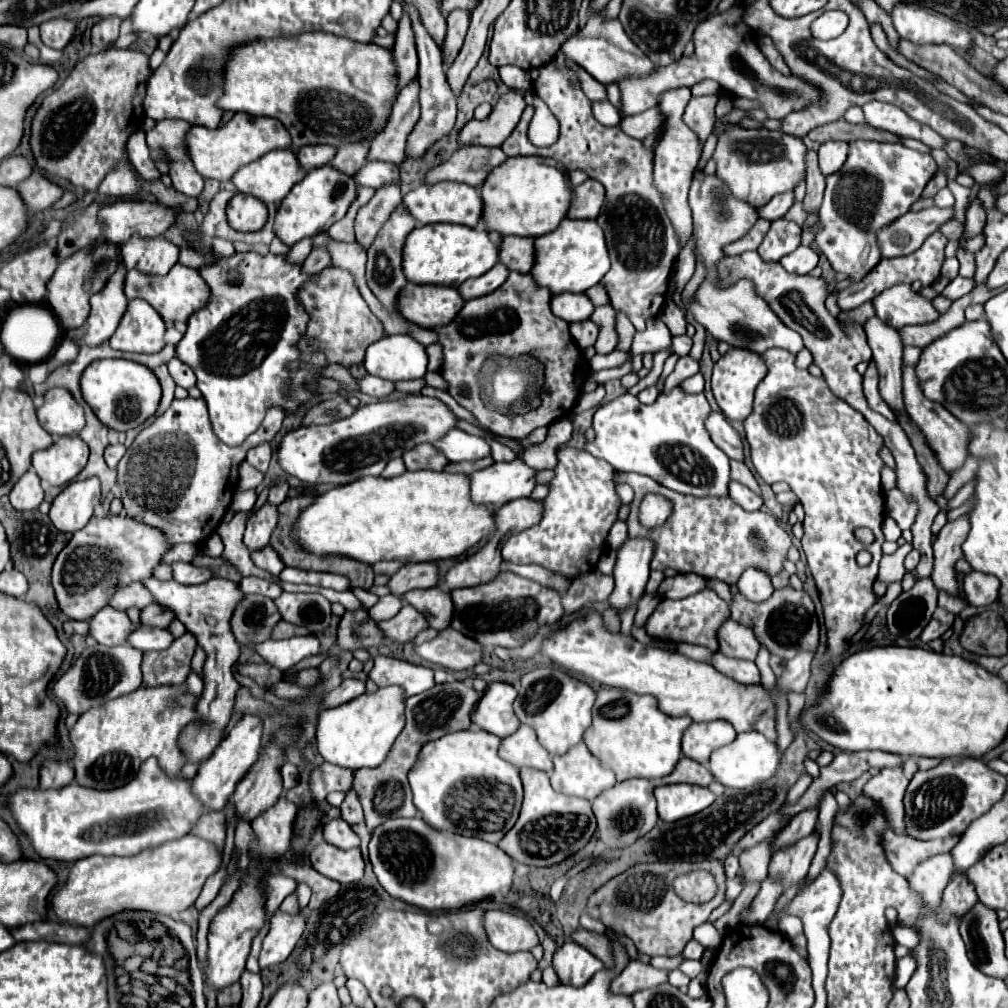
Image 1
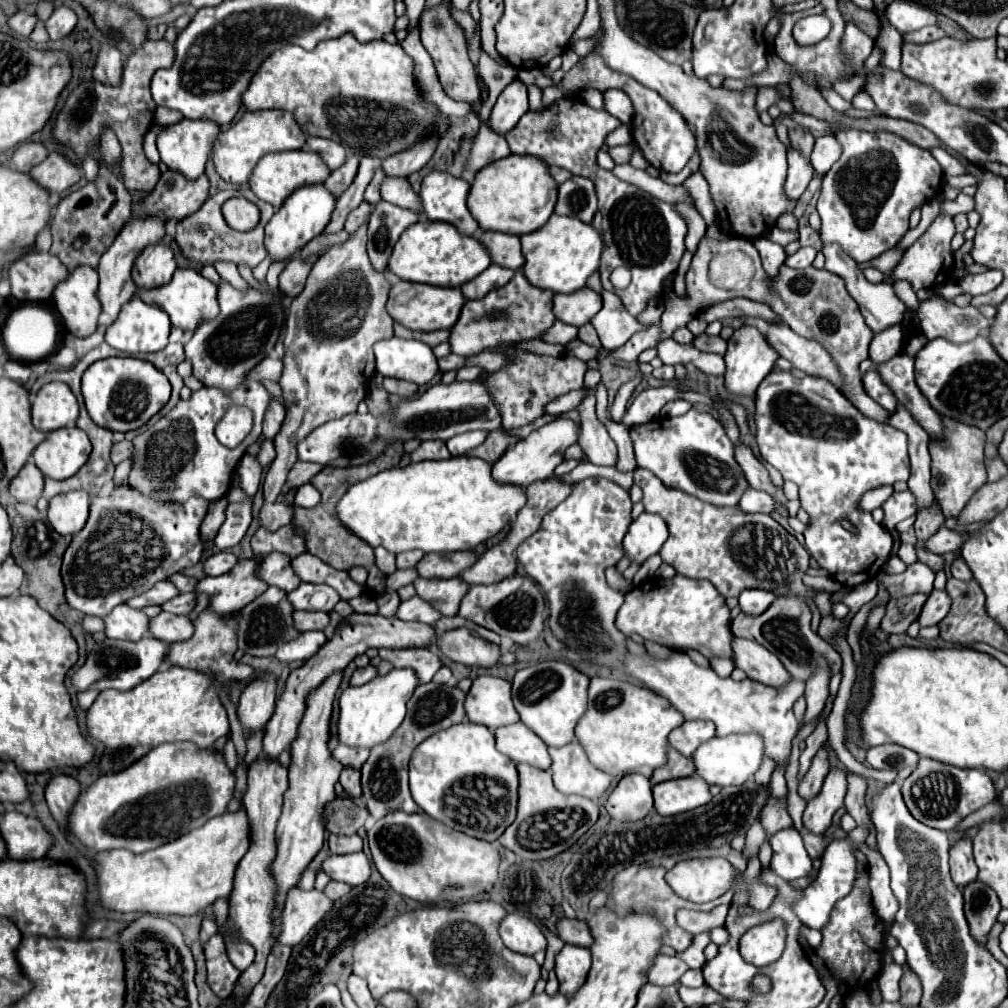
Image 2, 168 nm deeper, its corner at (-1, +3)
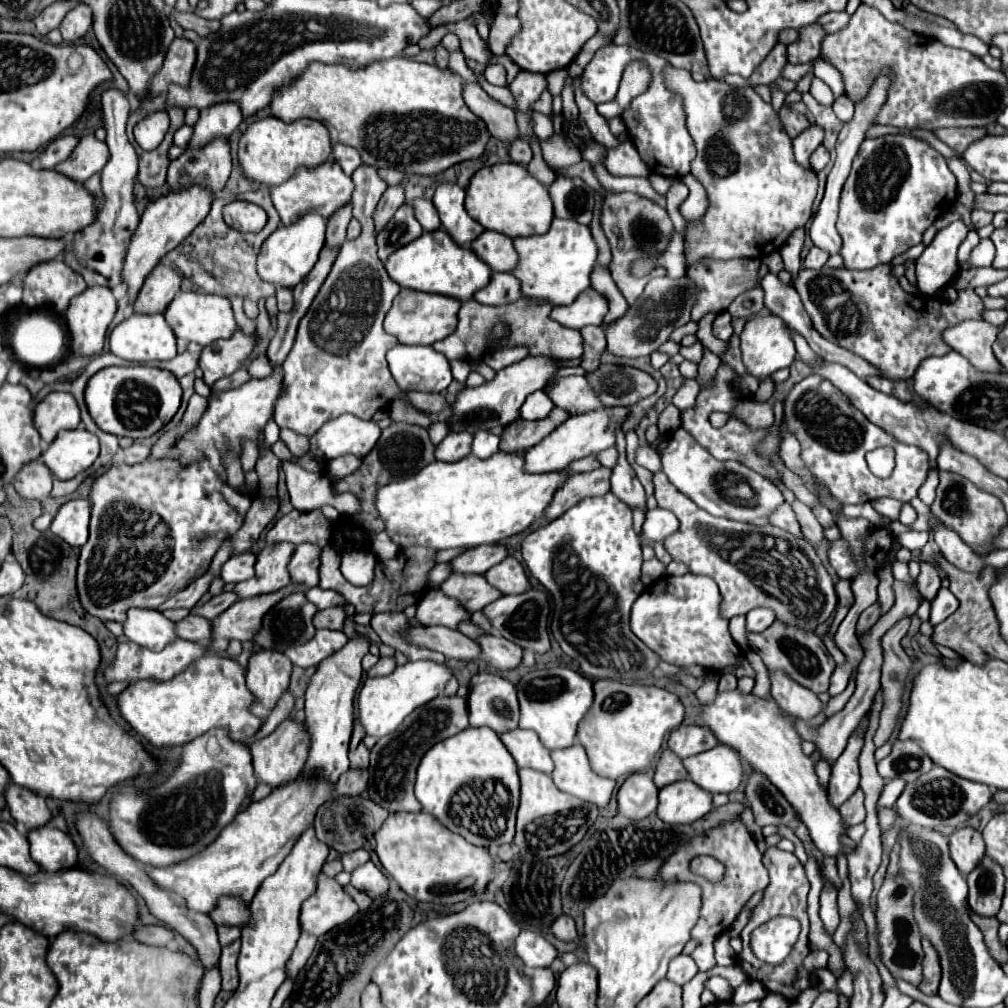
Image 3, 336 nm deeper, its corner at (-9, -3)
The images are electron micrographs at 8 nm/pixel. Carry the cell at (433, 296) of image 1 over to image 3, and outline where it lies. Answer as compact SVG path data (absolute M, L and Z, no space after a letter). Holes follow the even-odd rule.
M401 289L399 295L395 297L383 325L385 325L385 331L395 335L399 339L399 343L403 343L403 345L431 345L455 331L455 325L459 323L459 319L457 319L459 307L461 307L461 301L453 299L453 297Z

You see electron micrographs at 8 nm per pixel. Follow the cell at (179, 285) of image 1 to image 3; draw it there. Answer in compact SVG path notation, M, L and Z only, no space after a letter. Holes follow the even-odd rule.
M179 291L175 299L167 305L165 309L165 319L173 327L175 335L187 341L195 341L199 345L209 345L211 341L217 339L227 339L233 335L237 323L231 311L231 305L225 297L219 295L209 295L209 293L199 293L199 291Z

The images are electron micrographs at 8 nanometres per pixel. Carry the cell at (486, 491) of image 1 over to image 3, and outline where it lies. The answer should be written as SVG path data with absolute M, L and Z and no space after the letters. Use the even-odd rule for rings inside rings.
M613 407L613 409L597 409L583 415L569 417L563 425L559 425L555 431L551 431L543 441L533 445L529 451L525 451L525 473L561 473L567 471L569 465L577 459L583 459L587 455L599 453L607 447L615 445L615 427L623 423L629 409L625 407Z

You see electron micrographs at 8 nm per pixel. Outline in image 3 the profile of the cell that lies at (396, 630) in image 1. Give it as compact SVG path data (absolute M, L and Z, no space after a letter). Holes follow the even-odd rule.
M427 591L417 601L417 613L415 619L421 625L443 625L457 629L457 623L463 619L469 619L467 611L451 597L445 597L441 591Z

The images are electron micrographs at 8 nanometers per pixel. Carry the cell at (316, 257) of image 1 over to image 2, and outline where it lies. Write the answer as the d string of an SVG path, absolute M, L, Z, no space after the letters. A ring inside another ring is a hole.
M293 257L293 259L287 263L287 267L283 269L283 273L279 275L279 291L281 291L287 299L297 297L297 295L303 291L303 287L305 287L309 269L311 269L311 267L309 267L303 259Z

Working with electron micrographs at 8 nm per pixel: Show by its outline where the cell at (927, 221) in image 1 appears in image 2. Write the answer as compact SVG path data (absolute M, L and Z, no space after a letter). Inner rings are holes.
M959 193L957 199L953 201L945 201L943 207L941 207L941 213L949 213L949 215L957 215L957 213L969 213L975 209L975 199L965 195L965 193Z

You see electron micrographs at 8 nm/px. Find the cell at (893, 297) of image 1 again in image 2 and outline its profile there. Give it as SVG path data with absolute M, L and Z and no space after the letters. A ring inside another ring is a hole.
M941 297L921 301L917 317L929 339L943 337L953 343L967 343L979 335L987 335L991 325L991 321L983 319L975 307L957 307Z

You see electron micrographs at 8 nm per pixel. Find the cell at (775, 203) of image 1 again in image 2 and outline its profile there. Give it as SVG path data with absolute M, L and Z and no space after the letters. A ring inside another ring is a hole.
M795 147L787 149L787 163L789 163L789 175L785 181L785 193L791 199L799 199L813 177L813 167L809 159Z

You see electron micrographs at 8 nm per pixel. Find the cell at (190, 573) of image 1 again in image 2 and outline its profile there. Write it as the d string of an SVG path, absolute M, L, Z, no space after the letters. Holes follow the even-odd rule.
M219 551L219 553L213 553L211 557L207 557L207 561L203 565L203 571L207 575L213 575L213 577L215 575L223 575L223 573L231 571L237 561L239 561L237 555L229 553L229 551Z

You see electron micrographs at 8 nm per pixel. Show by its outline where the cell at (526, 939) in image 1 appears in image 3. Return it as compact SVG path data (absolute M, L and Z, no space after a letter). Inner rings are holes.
M523 929L515 939L515 951L527 967L549 967L555 957L557 949L537 931Z

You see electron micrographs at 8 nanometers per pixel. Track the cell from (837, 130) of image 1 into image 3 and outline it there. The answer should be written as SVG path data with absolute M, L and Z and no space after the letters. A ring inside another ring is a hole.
M947 127L947 129L935 129L933 131L937 139L941 139L943 143L947 143L953 151L963 153L965 147L983 137L983 133L987 133L987 129L973 129L973 127Z

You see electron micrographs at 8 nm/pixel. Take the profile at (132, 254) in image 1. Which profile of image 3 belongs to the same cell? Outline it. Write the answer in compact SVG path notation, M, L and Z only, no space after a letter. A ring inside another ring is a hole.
M159 263L151 275L145 279L133 309L135 313L163 313L165 305L171 303L171 299L181 289L181 275L167 267L165 263Z

